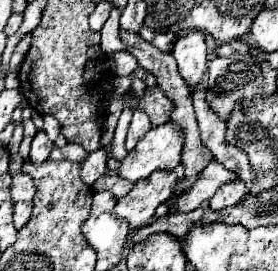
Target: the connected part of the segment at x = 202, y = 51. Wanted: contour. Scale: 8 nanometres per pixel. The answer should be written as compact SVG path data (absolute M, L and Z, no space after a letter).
M191 31L185 37L179 37L173 49L173 57L179 67L179 75L189 87L201 83L207 71L207 45L201 31Z

